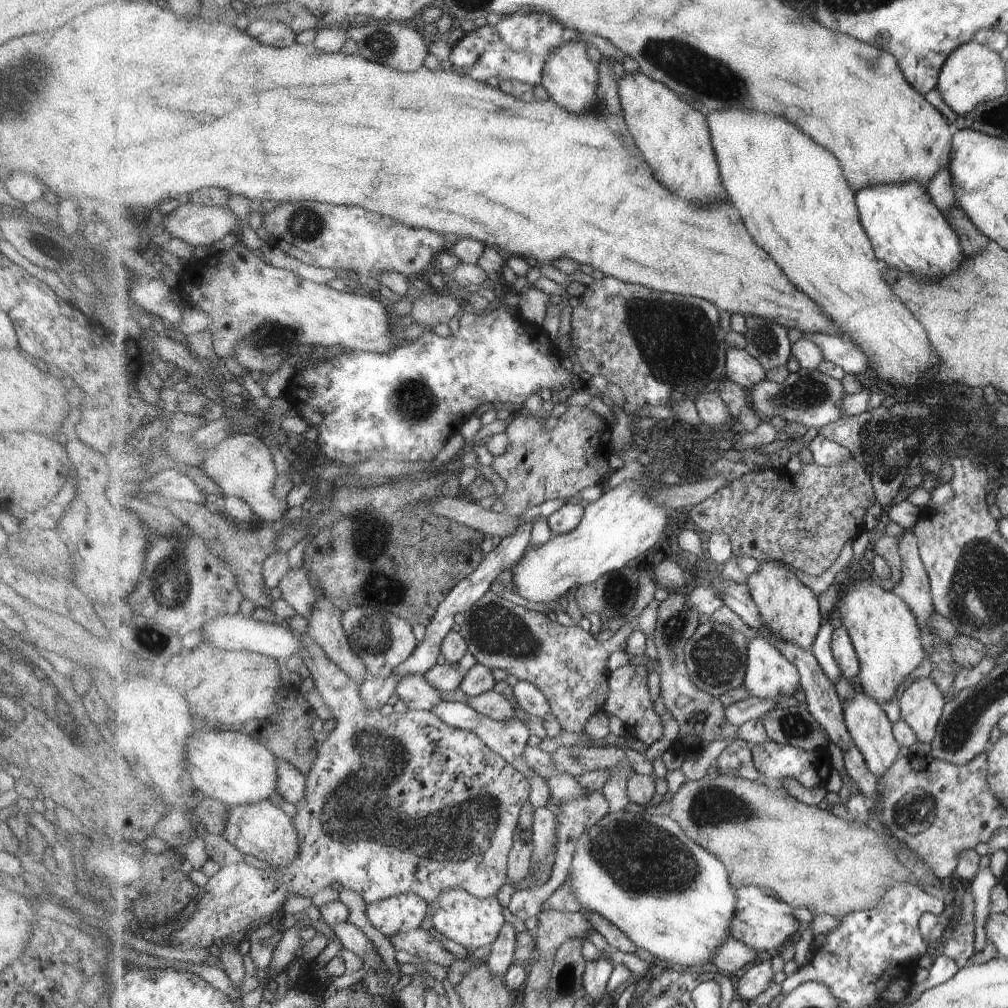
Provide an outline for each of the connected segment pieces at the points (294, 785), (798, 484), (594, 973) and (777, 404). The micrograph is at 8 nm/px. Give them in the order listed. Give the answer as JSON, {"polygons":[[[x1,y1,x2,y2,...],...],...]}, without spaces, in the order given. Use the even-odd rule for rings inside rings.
{"polygons":[[[278,759,277,770,279,770,279,774,277,774,279,776,278,793,285,801,295,807,299,806,307,794,306,774,302,774,293,764,283,759]],[[852,457,849,458,847,462,839,462,839,464,835,464,835,466,819,466,819,463,816,463,815,461,802,464,801,471,797,473,790,473,785,467,780,466,777,466,777,470,765,467,757,472,751,471,749,473,745,473,742,477,727,484,727,486,723,486,723,488,721,488,717,494,713,494,711,498,707,498,707,500,700,502,698,505,694,505,690,511,690,516,692,517,694,524,701,531,705,530,705,532,711,532,713,534,715,534,715,532,724,532,727,534,727,536,731,538,731,542,733,542,733,546,735,546,736,549,755,548,755,552,757,552,759,559,776,559,790,564,794,570,802,571,809,576,821,576,823,572,829,570,829,568,835,564,835,560,841,556,841,550,845,548,845,544,847,544,849,540,853,540,853,538,855,538,861,530,865,531,864,522,865,514,867,514,867,508,877,503,874,479,871,478,871,474,866,470,866,467,861,466,861,463,857,462,857,459]],[[599,948,597,959,587,962,584,974,584,996,587,1000,595,1000,595,1003,600,1001,607,1003,612,999,607,994,607,982,615,968,615,965,613,966,609,960,610,955,612,955,612,950]],[[803,368,801,372,791,373,789,378,781,384,769,379,755,384,747,389,749,402,753,410,761,416,761,420,768,421,775,416,781,416,788,423,801,423,807,426,815,426,819,430,827,424,837,422,845,416,845,412,837,406,843,396,847,396,847,390,843,382,835,380,821,370,809,370]]]}

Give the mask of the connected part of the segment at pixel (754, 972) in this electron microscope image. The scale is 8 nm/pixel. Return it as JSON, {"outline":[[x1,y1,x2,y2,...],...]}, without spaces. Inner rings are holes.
{"outline":[[767,956,755,966,750,967,746,970,746,973,737,981,737,994,738,998,742,1000,744,1003,751,1002,753,998,757,998,757,996,761,996,767,988,769,988,769,984,771,984,771,980,775,978,775,968,773,968,773,962,771,962,771,958]]}

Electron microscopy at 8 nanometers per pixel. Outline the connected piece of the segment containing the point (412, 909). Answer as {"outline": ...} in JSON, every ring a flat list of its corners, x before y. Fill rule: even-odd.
{"outline":[[416,894,392,896,365,907,368,922,389,939,418,929,427,914,431,914,431,904]]}

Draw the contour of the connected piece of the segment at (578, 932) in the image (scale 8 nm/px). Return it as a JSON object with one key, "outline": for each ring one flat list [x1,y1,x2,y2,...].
{"outline":[[541,910,533,934,535,946,540,954,537,972,533,972,533,984,525,986,525,992,548,992,552,977,552,966,557,960,557,950,569,940,584,940,595,930,591,920,580,911]]}

